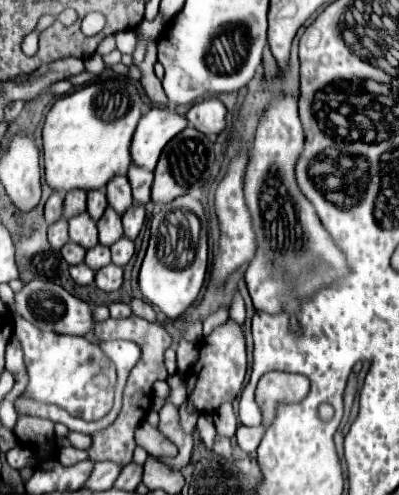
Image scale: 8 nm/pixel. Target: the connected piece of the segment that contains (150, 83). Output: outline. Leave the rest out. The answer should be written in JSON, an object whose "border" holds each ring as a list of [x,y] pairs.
{"border":[[[146,41],[146,57],[144,61],[140,63],[140,71],[142,71],[142,87],[148,95],[148,99],[160,107],[166,107],[168,105],[168,99],[162,91],[162,85],[160,85],[160,79],[154,75],[154,63],[156,63],[156,45],[154,41]]]}

